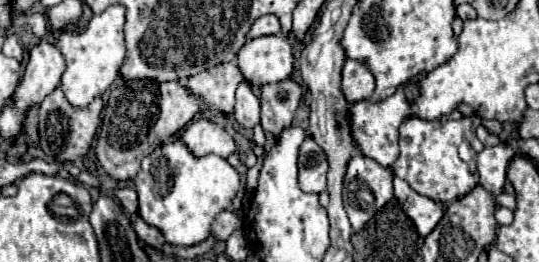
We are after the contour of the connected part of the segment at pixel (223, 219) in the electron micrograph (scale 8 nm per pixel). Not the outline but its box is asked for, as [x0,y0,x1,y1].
[211,211,239,241]

